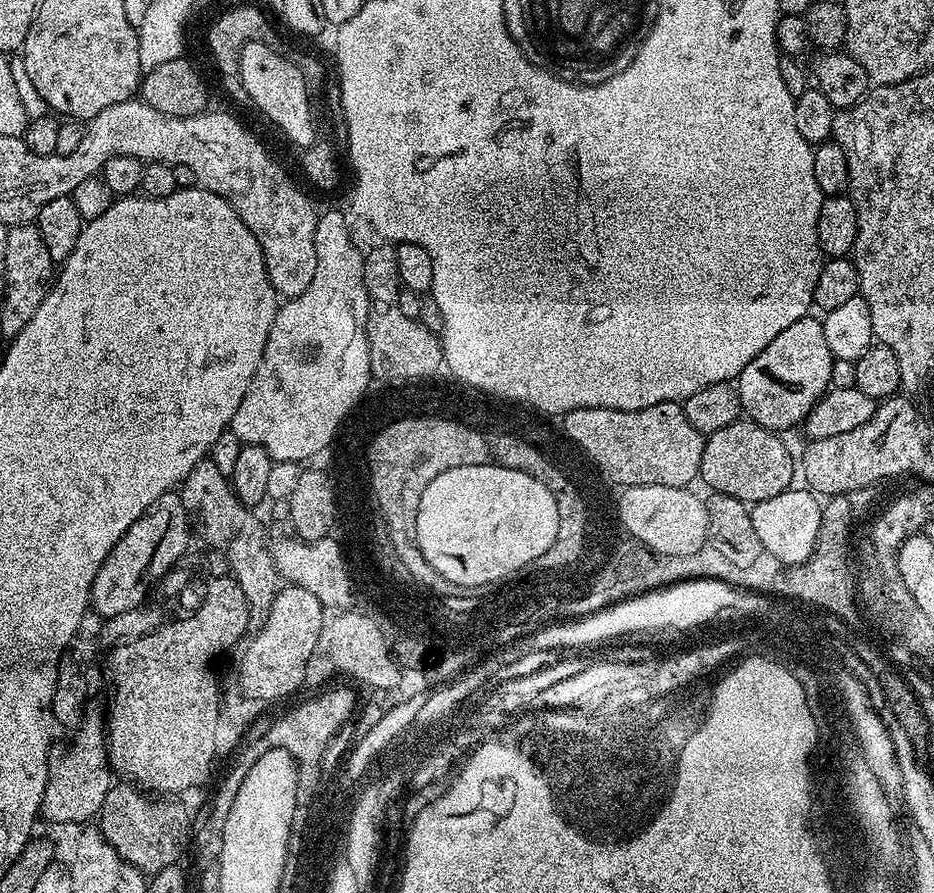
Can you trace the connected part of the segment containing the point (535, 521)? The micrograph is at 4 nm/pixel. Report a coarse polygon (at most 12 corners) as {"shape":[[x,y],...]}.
{"shape":[[462,466],[422,497],[420,545],[479,590],[552,548],[542,481]]}

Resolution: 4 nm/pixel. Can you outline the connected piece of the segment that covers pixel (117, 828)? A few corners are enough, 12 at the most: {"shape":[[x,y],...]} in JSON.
{"shape":[[124,782],[98,827],[146,873],[172,858],[172,805],[145,803]]}

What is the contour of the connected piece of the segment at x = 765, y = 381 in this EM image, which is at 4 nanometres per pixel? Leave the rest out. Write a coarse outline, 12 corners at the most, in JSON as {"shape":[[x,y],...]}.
{"shape":[[815,315],[786,326],[738,377],[743,415],[799,429],[834,361]]}

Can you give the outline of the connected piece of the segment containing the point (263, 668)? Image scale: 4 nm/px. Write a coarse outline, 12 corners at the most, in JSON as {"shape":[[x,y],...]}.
{"shape":[[281,587],[238,671],[253,696],[298,691],[326,628],[309,590]]}

